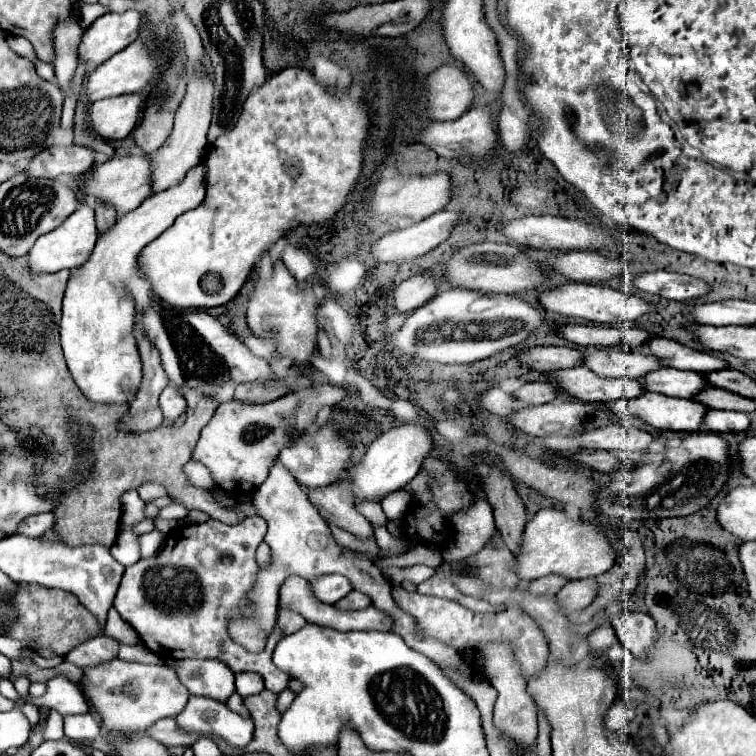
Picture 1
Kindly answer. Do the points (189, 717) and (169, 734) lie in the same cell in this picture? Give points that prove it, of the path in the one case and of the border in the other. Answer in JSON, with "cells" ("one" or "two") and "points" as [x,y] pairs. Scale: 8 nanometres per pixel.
{"cells":"two","points":[[174,718],[174,720],[177,722],[178,728],[182,732],[199,736]]}

